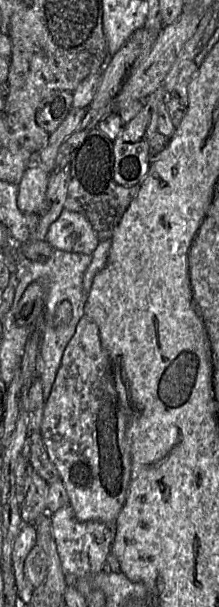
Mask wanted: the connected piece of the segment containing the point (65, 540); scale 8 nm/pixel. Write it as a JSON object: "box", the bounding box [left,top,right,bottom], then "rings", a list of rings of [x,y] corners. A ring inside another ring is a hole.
{"box":[49,505,115,586],"rings":[[[71,505],[49,514],[53,538],[67,585],[75,586],[78,579],[91,578],[103,571],[115,536],[115,524],[101,521],[79,521]]]}

